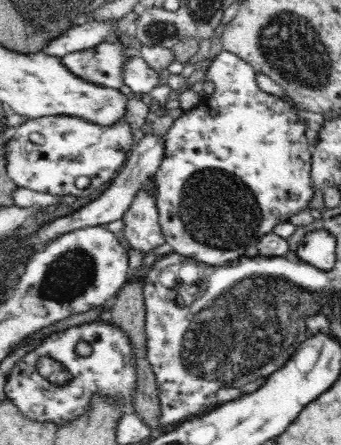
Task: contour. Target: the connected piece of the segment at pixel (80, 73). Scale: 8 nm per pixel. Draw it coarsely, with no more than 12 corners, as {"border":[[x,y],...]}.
{"border":[[115,39],[68,53],[63,66],[83,81],[113,90],[127,57]]}

